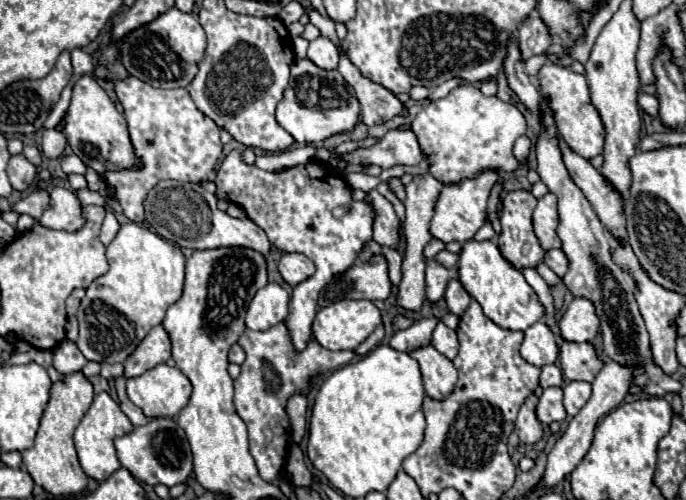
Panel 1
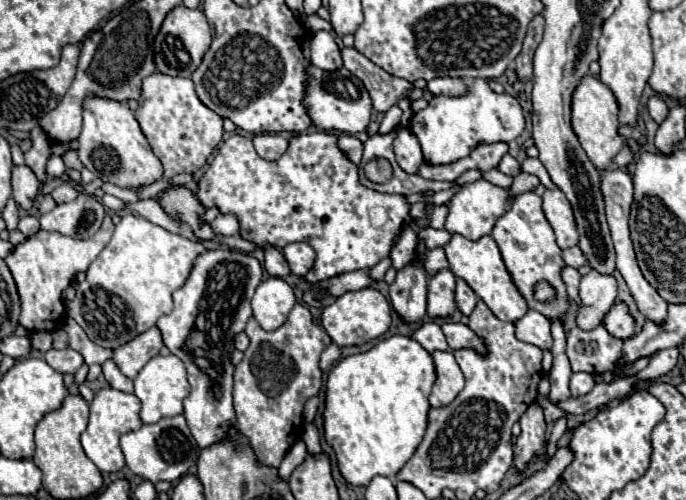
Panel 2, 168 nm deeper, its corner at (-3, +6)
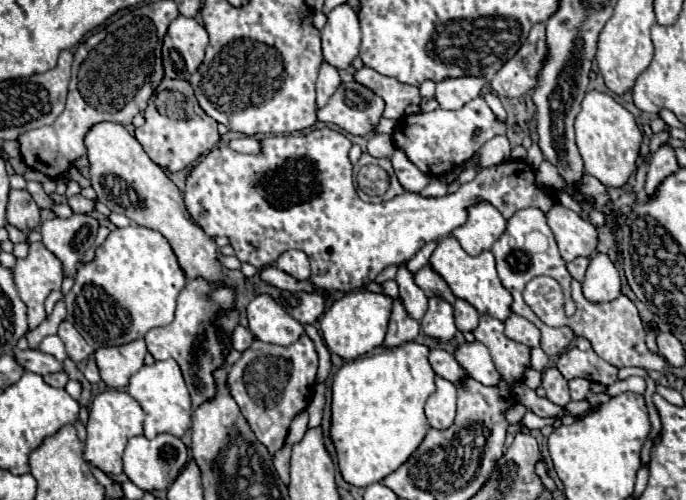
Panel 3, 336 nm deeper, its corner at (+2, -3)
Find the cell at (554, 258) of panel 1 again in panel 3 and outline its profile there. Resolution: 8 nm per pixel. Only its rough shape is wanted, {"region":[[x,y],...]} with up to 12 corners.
{"region":[[578,257],[566,263],[570,275],[576,281],[584,279],[588,259]]}

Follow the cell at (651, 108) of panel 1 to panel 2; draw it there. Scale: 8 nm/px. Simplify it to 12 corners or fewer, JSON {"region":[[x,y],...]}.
{"region":[[653,96],[649,100],[651,118],[657,124],[665,120],[669,106],[663,98]]}

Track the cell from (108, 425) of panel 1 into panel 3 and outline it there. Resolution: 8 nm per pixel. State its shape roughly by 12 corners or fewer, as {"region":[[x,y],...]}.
{"region":[[122,389],[90,407],[84,459],[122,473],[122,451],[142,435],[144,411]]}

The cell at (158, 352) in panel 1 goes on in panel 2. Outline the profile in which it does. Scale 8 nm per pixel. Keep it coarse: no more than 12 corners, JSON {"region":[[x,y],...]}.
{"region":[[153,326],[113,350],[113,362],[127,378],[163,346]]}

